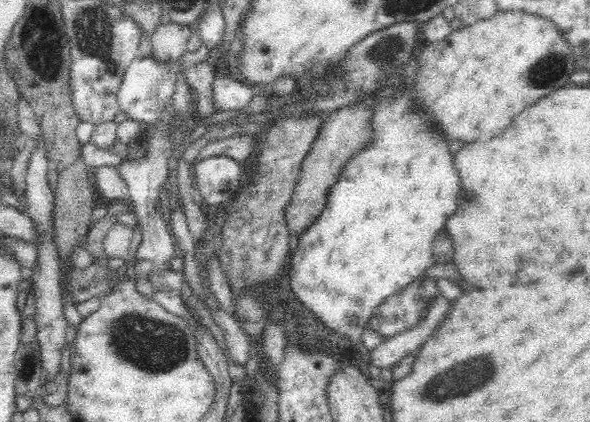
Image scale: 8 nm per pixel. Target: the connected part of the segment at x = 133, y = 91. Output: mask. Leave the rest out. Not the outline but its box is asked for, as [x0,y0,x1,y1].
[117,44,212,129]

